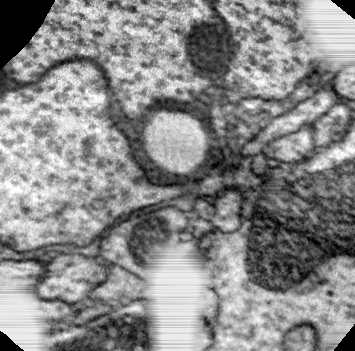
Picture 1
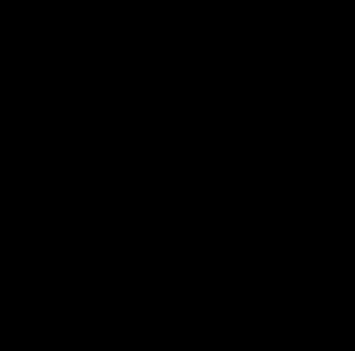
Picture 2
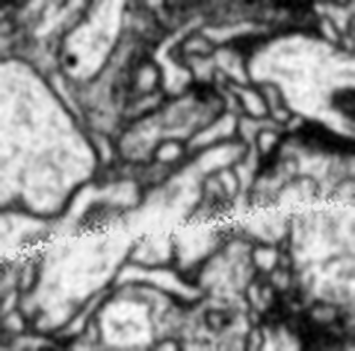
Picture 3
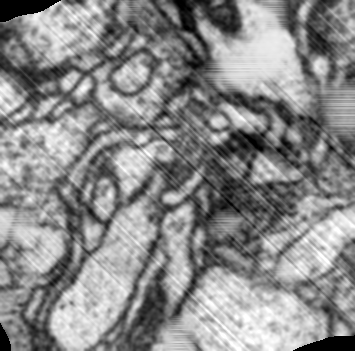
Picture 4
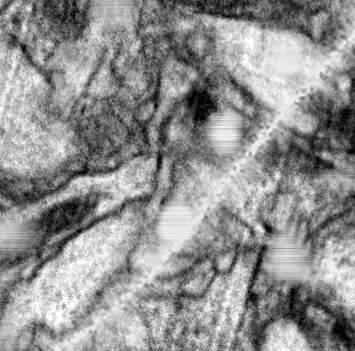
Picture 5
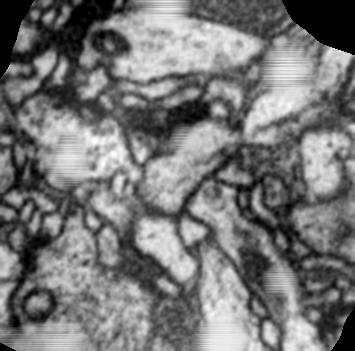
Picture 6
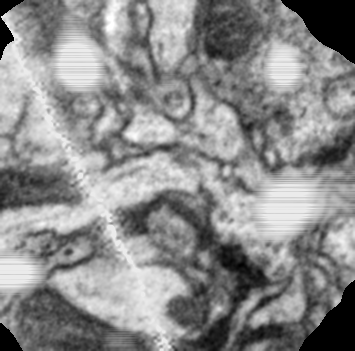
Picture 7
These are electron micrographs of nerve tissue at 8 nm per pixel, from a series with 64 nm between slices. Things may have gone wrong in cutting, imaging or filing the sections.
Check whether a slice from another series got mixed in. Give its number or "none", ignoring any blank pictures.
1

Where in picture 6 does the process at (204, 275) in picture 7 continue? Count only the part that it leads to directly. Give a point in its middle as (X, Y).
(167, 86)

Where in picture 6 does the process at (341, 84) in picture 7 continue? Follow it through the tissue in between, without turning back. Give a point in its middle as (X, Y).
(38, 303)

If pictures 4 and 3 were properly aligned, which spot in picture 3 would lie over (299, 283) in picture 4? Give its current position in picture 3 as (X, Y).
(56, 79)

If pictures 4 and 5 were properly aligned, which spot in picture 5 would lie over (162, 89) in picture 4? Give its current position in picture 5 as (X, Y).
(256, 180)

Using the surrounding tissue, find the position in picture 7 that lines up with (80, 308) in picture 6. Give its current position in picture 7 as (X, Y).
(311, 77)

